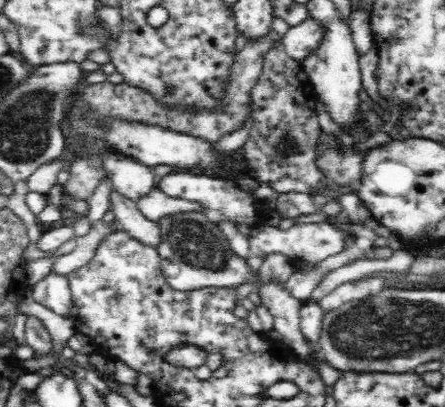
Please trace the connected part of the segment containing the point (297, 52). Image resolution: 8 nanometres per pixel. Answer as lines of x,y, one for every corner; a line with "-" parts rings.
309,16
298,26
290,27
280,38
287,56
300,61
306,58
306,54
311,49
315,48
320,36
322,31
319,30
318,23
314,23
314,19
310,19

